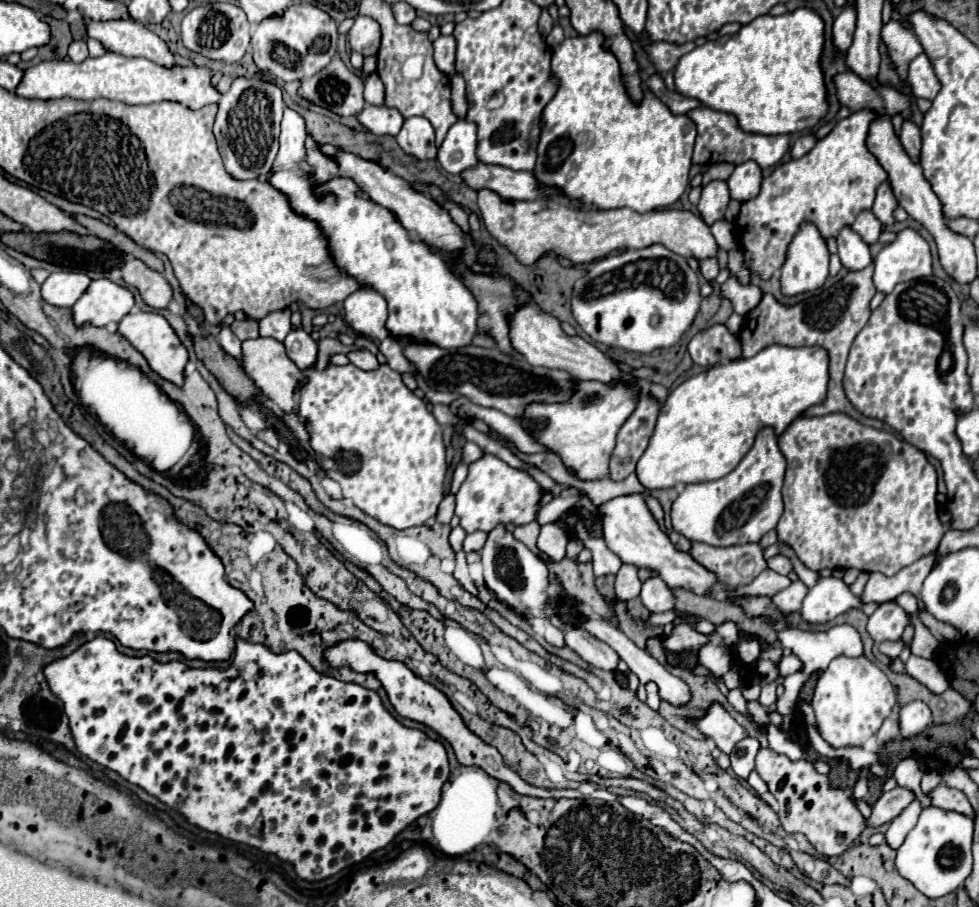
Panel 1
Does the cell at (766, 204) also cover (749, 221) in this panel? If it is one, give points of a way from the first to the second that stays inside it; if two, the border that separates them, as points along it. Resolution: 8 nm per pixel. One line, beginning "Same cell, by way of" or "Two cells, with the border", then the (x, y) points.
Same cell, by way of (751, 215)

